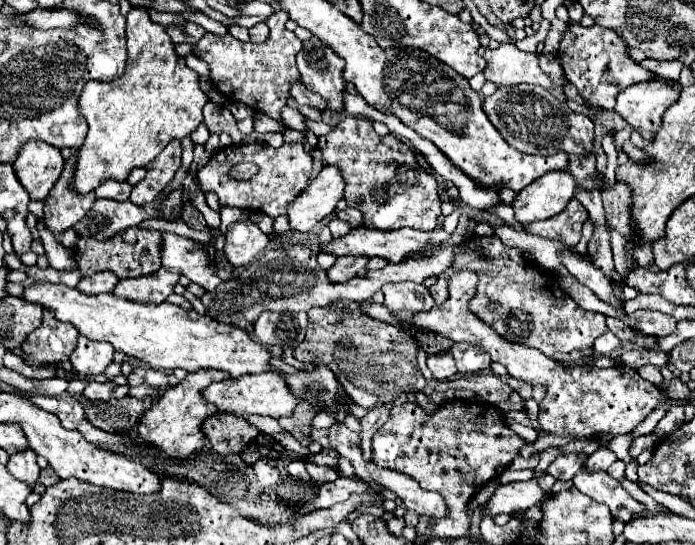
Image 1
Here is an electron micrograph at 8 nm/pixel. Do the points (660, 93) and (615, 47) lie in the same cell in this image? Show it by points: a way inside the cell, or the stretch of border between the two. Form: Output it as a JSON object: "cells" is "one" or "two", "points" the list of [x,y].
{"cells":"two","points":[[613,110],[617,94],[630,87],[630,85],[651,80],[668,82]]}

